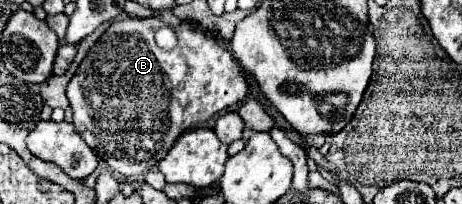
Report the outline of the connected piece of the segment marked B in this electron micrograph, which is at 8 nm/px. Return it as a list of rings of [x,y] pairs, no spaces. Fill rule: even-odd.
[[[130,17],[124,21],[114,21],[88,51],[76,75],[66,87],[66,97],[70,99],[70,107],[74,111],[76,131],[82,135],[86,145],[108,165],[110,171],[122,173],[126,177],[142,175],[144,171],[156,167],[184,131],[208,121],[230,105],[242,103],[248,93],[244,71],[224,45],[216,43],[212,37],[206,37],[200,29],[194,29],[188,23],[180,23],[174,27],[178,45],[170,51],[164,51],[154,41],[154,33],[160,27],[162,21],[158,17]]]

